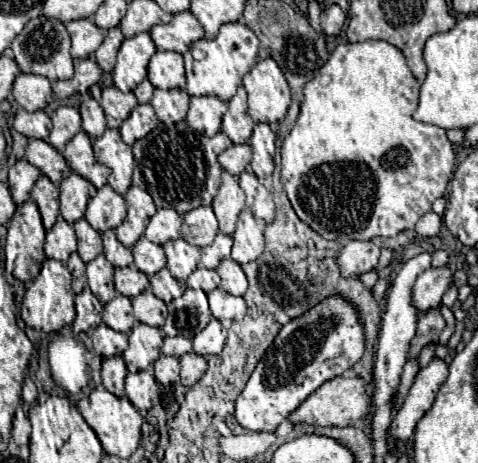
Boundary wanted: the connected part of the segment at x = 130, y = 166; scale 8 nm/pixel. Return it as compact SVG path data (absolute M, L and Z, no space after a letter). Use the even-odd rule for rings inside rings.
M108 128L100 138L92 142L94 156L100 164L110 168L108 184L118 192L126 194L132 182L132 170L134 170L134 156L132 148L124 144L120 132L116 128Z

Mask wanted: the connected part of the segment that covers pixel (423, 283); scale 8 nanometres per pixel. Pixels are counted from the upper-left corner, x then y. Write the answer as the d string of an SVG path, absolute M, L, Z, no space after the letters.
M428 268L422 272L412 288L412 302L416 304L418 312L428 308L438 308L442 304L442 296L446 294L452 282L452 272L444 268Z

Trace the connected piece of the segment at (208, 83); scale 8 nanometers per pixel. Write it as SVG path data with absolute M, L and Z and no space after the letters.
M242 22L224 24L220 28L218 38L214 40L198 40L189 46L188 52L184 54L186 64L186 92L190 96L216 96L224 102L228 102L238 86L242 84L244 74L256 64L258 60L258 48L260 42L256 34Z

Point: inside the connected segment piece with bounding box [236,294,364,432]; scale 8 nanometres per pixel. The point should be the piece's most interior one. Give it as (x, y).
(326, 341)

